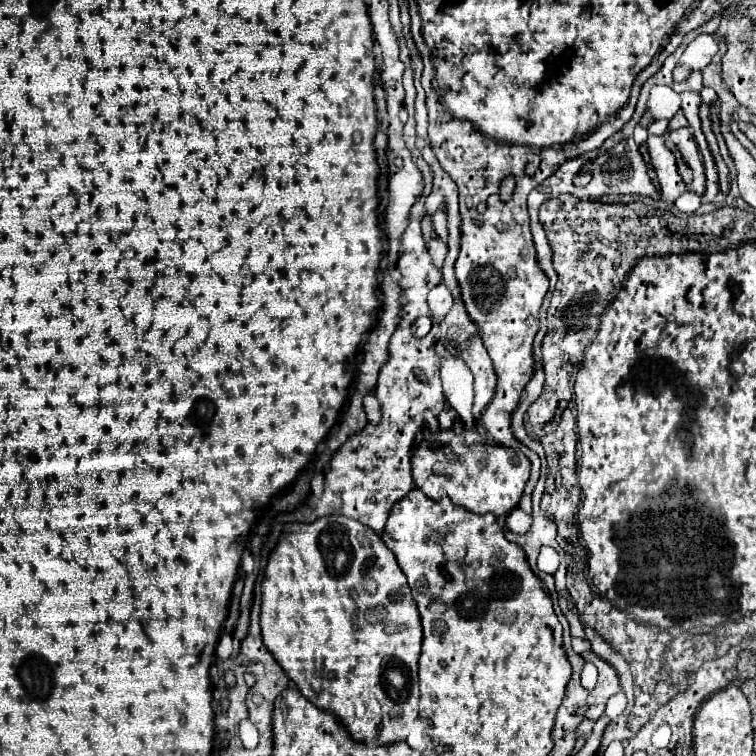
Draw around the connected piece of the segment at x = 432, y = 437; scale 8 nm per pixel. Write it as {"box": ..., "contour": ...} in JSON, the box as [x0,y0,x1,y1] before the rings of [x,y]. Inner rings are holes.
{"box":[411,426,531,516],"contour":[[[453,426],[447,430],[427,432],[411,454],[411,472],[417,488],[433,500],[449,496],[451,502],[475,514],[493,512],[495,516],[503,516],[519,504],[525,482],[529,480],[531,462],[515,448],[485,442],[475,426],[461,426],[459,430]]]}

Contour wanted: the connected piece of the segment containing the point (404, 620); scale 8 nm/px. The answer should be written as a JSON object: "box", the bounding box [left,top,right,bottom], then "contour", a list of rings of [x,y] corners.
{"box":[261,514,421,744],"contour":[[[331,514],[327,518],[317,518],[311,524],[283,524],[283,534],[277,540],[277,546],[273,548],[269,556],[269,564],[265,570],[265,578],[261,582],[263,588],[263,602],[261,602],[261,634],[267,650],[273,654],[273,658],[279,662],[279,666],[287,672],[291,682],[299,688],[299,692],[309,700],[315,702],[317,708],[331,710],[339,720],[347,726],[353,738],[361,742],[379,742],[379,744],[391,744],[405,740],[409,734],[409,728],[413,720],[417,718],[417,702],[419,702],[419,680],[417,680],[417,658],[421,652],[421,618],[419,610],[415,606],[415,600],[411,598],[411,590],[407,584],[405,574],[399,570],[399,564],[395,562],[395,556],[391,550],[383,544],[381,536],[375,534],[375,530],[367,530],[361,522],[355,522],[353,518],[347,518],[343,514]]]}

